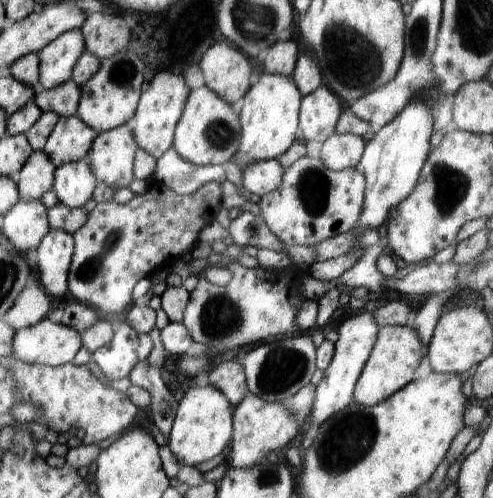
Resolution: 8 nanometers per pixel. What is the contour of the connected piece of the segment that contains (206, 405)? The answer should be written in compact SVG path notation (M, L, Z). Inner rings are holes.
M194 384L191 385L190 390L186 393L184 400L179 406L178 416L173 426L172 434L167 438L171 450L174 452L176 458L180 460L180 465L187 467L200 466L216 456L220 456L232 442L232 401L226 396L223 390L220 390L214 385L208 385L205 388L199 388Z

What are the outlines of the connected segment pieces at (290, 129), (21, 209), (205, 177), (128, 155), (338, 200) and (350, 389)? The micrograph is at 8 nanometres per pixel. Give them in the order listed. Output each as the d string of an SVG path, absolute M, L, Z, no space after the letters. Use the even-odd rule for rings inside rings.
M264 72L260 79L244 97L240 124L242 138L239 142L238 154L234 162L240 168L250 167L251 164L279 158L286 150L292 148L298 130L298 112L300 112L300 89L294 80L282 75Z
M22 199L4 216L2 233L20 253L39 250L53 229L49 210L42 201Z
M172 147L162 159L156 172L156 180L166 183L181 195L189 195L199 191L209 182L226 182L229 180L227 168L224 165L196 166L186 160Z
M128 125L99 133L89 156L98 184L110 186L114 193L132 186L139 149L135 132Z
M306 155L285 170L278 188L261 196L259 207L271 233L284 244L313 247L352 230L362 215L365 195L366 177L358 167L335 171Z
M358 311L356 315L344 320L336 330L339 338L335 342L332 360L323 372L322 380L315 386L314 400L309 414L310 426L314 426L314 428L328 423L355 400L355 388L362 377L363 368L370 358L371 351L374 350L379 325L376 324L372 314Z

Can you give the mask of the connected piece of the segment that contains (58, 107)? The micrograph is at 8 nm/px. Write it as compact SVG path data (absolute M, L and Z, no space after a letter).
M72 79L60 87L44 89L35 98L43 111L54 111L63 116L78 115L83 97L83 88Z

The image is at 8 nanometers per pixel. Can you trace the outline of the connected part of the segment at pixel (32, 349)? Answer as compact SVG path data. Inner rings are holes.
M58 317L22 329L15 338L15 354L25 363L62 367L72 363L83 347L83 336Z

